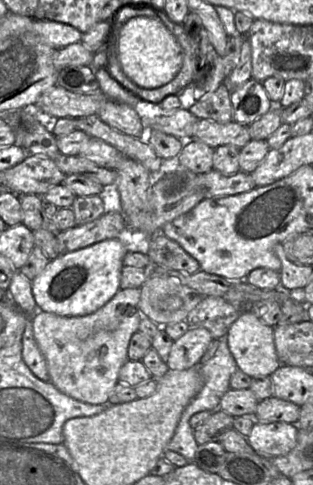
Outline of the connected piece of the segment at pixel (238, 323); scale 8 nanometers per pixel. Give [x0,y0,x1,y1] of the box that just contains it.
[226,310,282,378]

